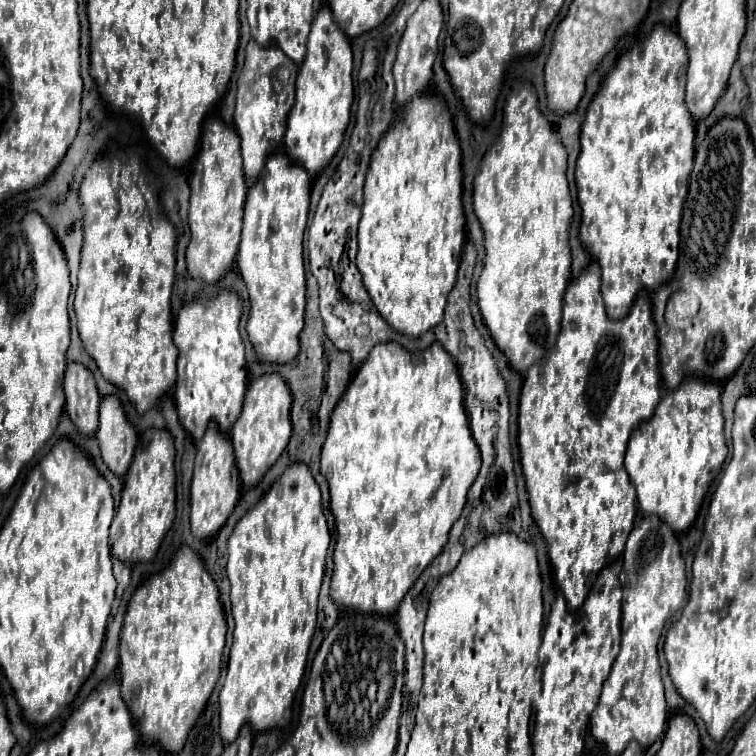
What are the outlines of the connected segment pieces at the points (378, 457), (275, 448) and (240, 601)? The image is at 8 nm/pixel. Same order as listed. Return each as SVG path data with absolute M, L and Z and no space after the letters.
M386 342L386 344L374 346L370 350L368 358L356 370L354 378L350 380L346 392L342 394L342 398L338 400L338 404L330 416L330 426L326 432L324 446L322 446L320 466L322 466L324 478L330 484L330 510L336 518L336 530L338 530L338 542L334 548L334 576L332 576L332 590L330 590L334 604L340 608L360 610L360 613L364 614L396 612L404 594L410 590L410 586L416 582L416 578L422 574L422 570L442 552L452 524L460 518L468 488L472 486L474 478L478 476L480 450L468 428L468 416L464 410L464 386L462 386L458 366L454 364L452 356L438 344L432 344L430 348L426 348L420 354L410 354L396 342Z
M276 372L264 374L248 384L248 392L244 398L244 408L230 430L230 440L236 454L236 466L240 470L240 478L244 488L252 488L264 476L264 472L280 458L290 440L290 404L292 394L284 382L284 378Z
M292 464L284 470L284 474L270 486L270 490L240 518L240 522L234 526L234 532L228 538L228 580L232 586L230 592L230 600L232 600L232 614L234 614L234 644L230 648L230 660L228 660L228 672L226 672L226 682L220 690L220 734L222 740L226 744L234 742L234 738L238 736L238 730L248 724L252 730L260 732L260 730L268 730L268 728L276 728L276 726L286 726L290 722L290 712L286 712L292 706L294 694L300 686L300 680L304 676L304 668L306 668L306 656L308 656L308 648L310 648L310 640L316 628L316 602L318 602L318 592L320 592L320 584L324 578L324 566L326 566L326 552L330 546L330 530L328 530L328 522L326 516L322 512L322 502L320 502L320 488L314 482L310 470L306 464Z

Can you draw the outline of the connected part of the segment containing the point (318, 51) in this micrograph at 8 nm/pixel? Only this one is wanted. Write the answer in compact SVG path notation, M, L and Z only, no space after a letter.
M328 6L320 8L312 22L306 56L296 78L296 102L288 114L284 146L294 162L302 162L310 174L320 174L336 154L344 130L350 122L352 88L352 50L350 38L334 22Z

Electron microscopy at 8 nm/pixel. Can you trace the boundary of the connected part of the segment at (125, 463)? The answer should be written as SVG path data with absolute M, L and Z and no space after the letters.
M118 396L102 398L100 426L98 426L96 438L100 442L104 464L116 476L124 478L124 474L130 468L130 462L134 458L138 434L136 434L134 426L130 424L130 420L126 418L126 412L124 412Z

